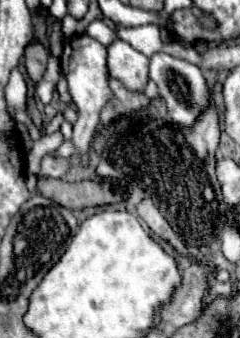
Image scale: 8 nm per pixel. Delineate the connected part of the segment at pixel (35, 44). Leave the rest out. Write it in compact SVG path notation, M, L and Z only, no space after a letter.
M30 41L24 49L26 57L26 71L32 81L40 81L44 71L46 71L46 61L48 61L48 51L40 41Z

